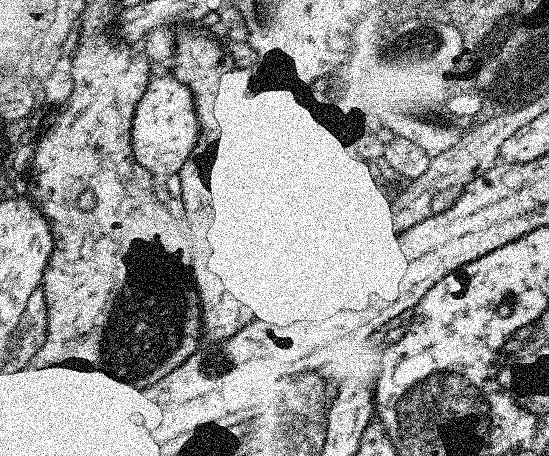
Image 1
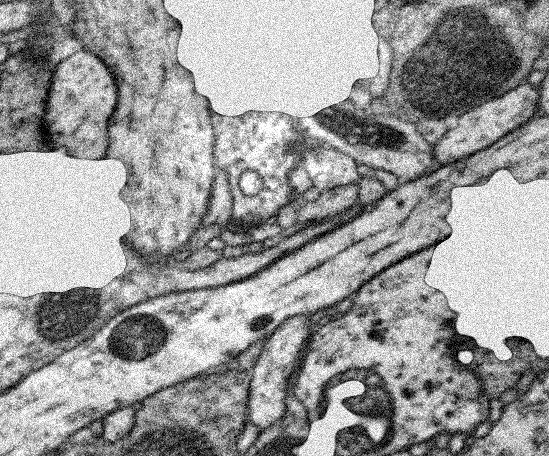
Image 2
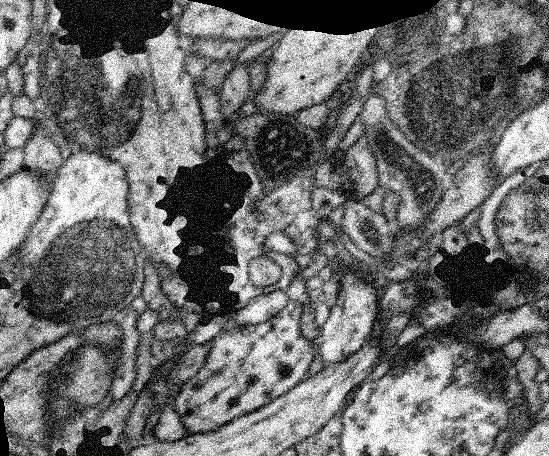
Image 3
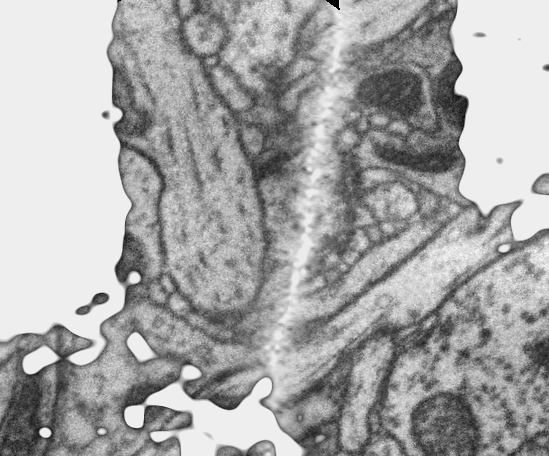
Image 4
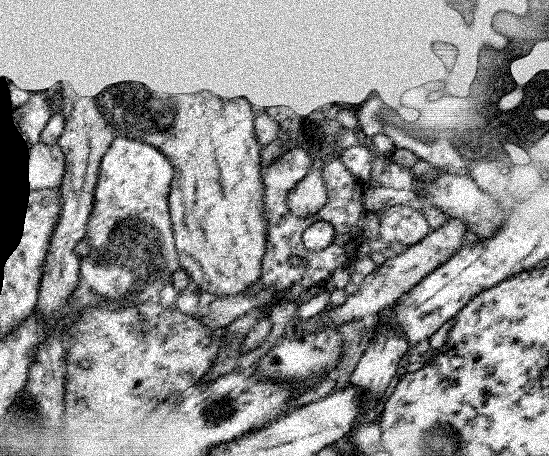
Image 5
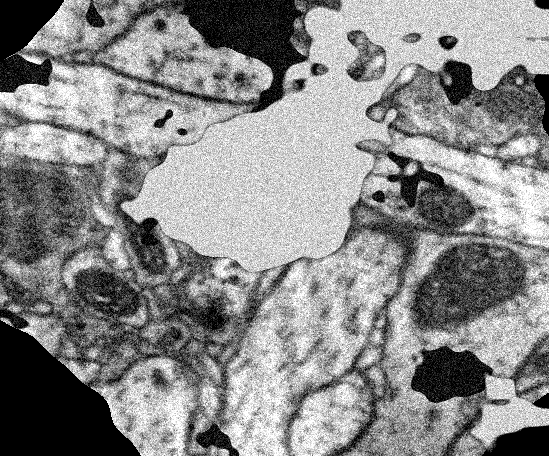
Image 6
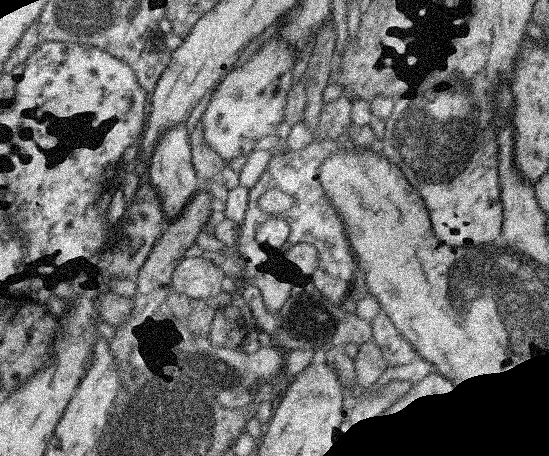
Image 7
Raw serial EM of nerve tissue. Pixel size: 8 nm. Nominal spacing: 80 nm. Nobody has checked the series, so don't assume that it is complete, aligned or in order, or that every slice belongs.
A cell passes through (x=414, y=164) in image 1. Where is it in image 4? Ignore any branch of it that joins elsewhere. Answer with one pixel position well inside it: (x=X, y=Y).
(x=387, y=202)

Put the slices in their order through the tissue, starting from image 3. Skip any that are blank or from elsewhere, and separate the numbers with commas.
3, 7, 5, 4, 2, 6, 1

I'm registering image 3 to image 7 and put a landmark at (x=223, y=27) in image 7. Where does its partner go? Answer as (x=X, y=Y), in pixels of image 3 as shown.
(x=241, y=450)

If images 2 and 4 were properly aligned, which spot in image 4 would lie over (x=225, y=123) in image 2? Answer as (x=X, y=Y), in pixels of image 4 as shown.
(x=274, y=192)

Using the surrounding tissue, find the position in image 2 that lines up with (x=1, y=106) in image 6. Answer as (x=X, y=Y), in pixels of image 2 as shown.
(x=539, y=126)

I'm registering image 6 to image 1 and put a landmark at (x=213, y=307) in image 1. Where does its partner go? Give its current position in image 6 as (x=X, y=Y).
(x=407, y=251)

